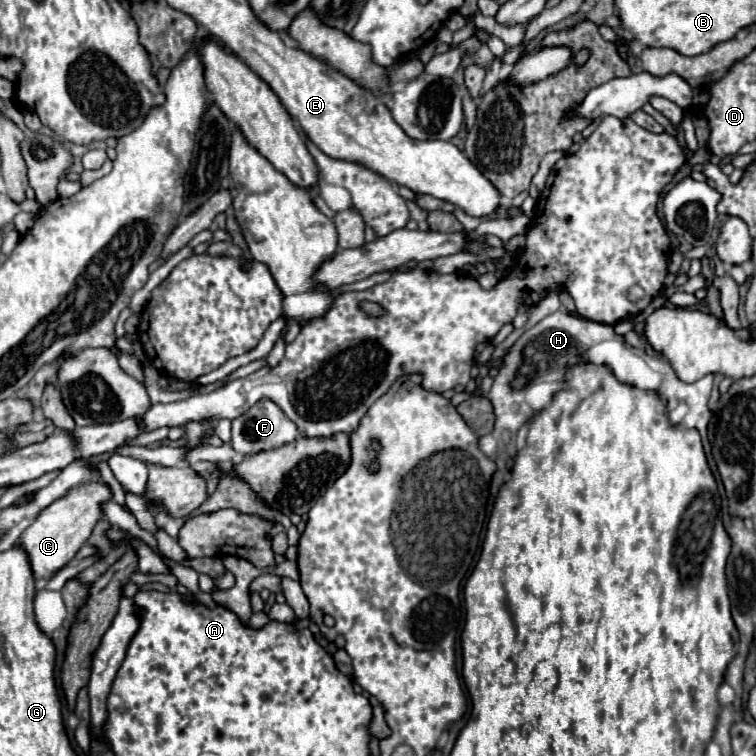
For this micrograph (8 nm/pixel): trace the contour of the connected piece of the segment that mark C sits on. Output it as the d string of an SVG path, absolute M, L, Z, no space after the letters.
M91 481L91 483L79 483L71 487L63 497L55 499L49 507L45 507L37 519L19 535L15 545L23 549L29 557L31 569L33 569L33 579L47 579L53 573L61 571L81 549L81 545L89 539L93 527L103 515L101 503L111 501L113 491L107 483L103 481Z

